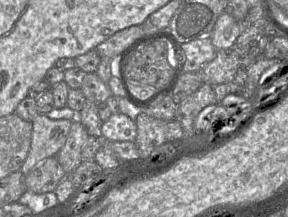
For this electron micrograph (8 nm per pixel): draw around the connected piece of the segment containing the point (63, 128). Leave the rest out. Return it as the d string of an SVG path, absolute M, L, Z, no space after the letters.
M37 113L32 120L30 149L20 171L26 175L45 159L55 157L63 147L71 126L71 120L50 119Z

